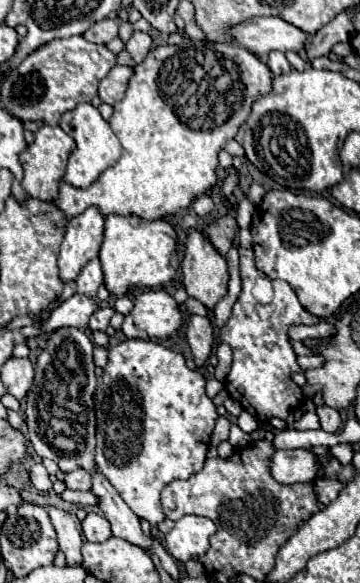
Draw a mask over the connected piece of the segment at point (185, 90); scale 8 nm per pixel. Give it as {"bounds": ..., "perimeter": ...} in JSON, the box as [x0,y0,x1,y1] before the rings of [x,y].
{"bounds":[55,39,271,221],"perimeter":[[[185,39],[181,45],[161,45],[151,49],[135,67],[125,99],[113,105],[115,113],[109,123],[123,145],[119,161],[105,169],[87,189],[79,189],[63,181],[55,201],[57,207],[71,219],[93,205],[103,215],[135,215],[145,221],[157,221],[187,209],[195,197],[215,185],[215,169],[219,165],[217,153],[229,139],[235,137],[241,123],[249,117],[251,105],[259,97],[271,93],[271,81],[271,69],[251,51],[235,43]]]}

